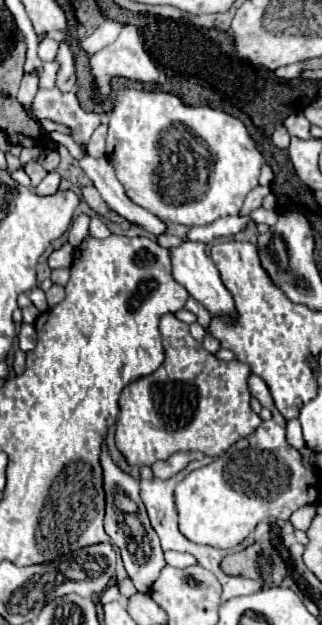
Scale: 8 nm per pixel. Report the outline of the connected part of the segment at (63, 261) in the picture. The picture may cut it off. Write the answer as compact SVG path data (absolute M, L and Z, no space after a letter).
M64 243L62 247L54 249L48 257L48 265L50 269L58 269L58 267L68 267L70 261L72 261L72 253L74 253L74 247L70 243Z

